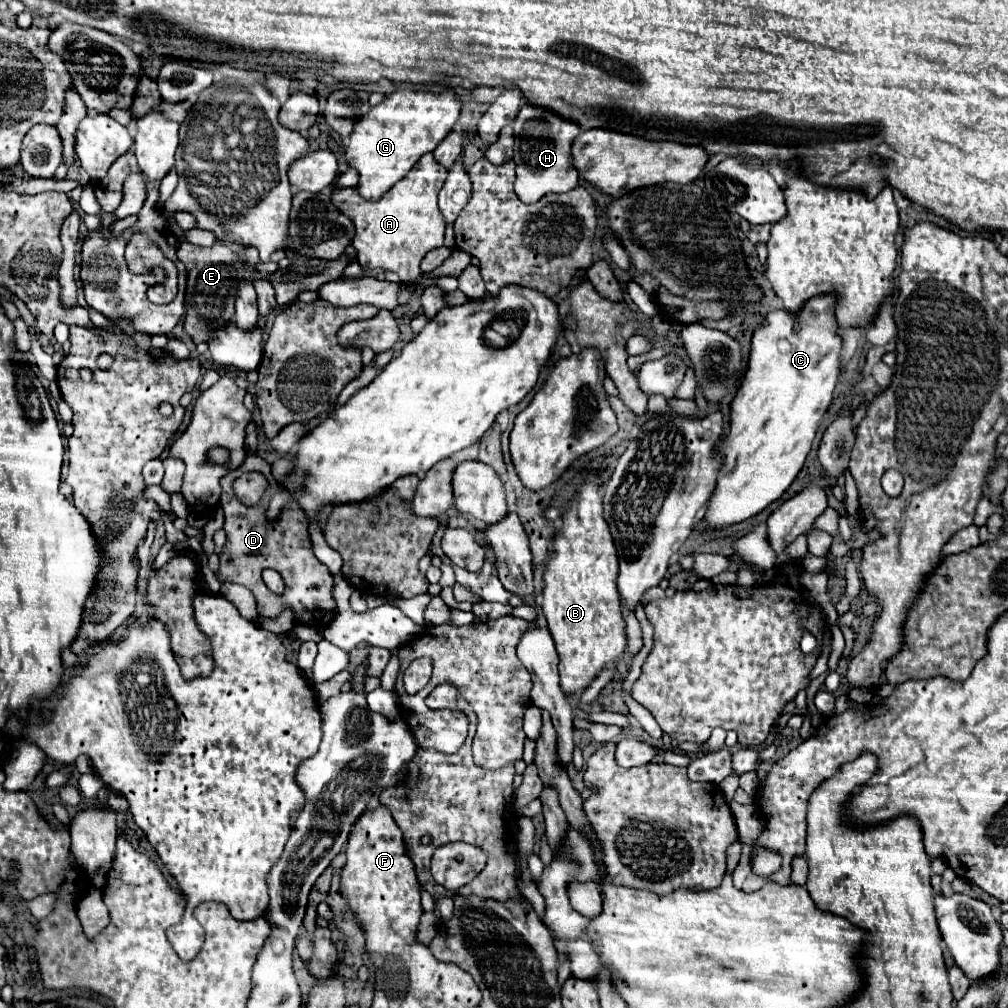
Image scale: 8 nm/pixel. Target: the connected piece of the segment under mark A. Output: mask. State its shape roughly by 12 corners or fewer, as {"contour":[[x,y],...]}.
{"contour":[[426,153],[378,201],[336,187],[364,271],[420,275],[448,169]]}

